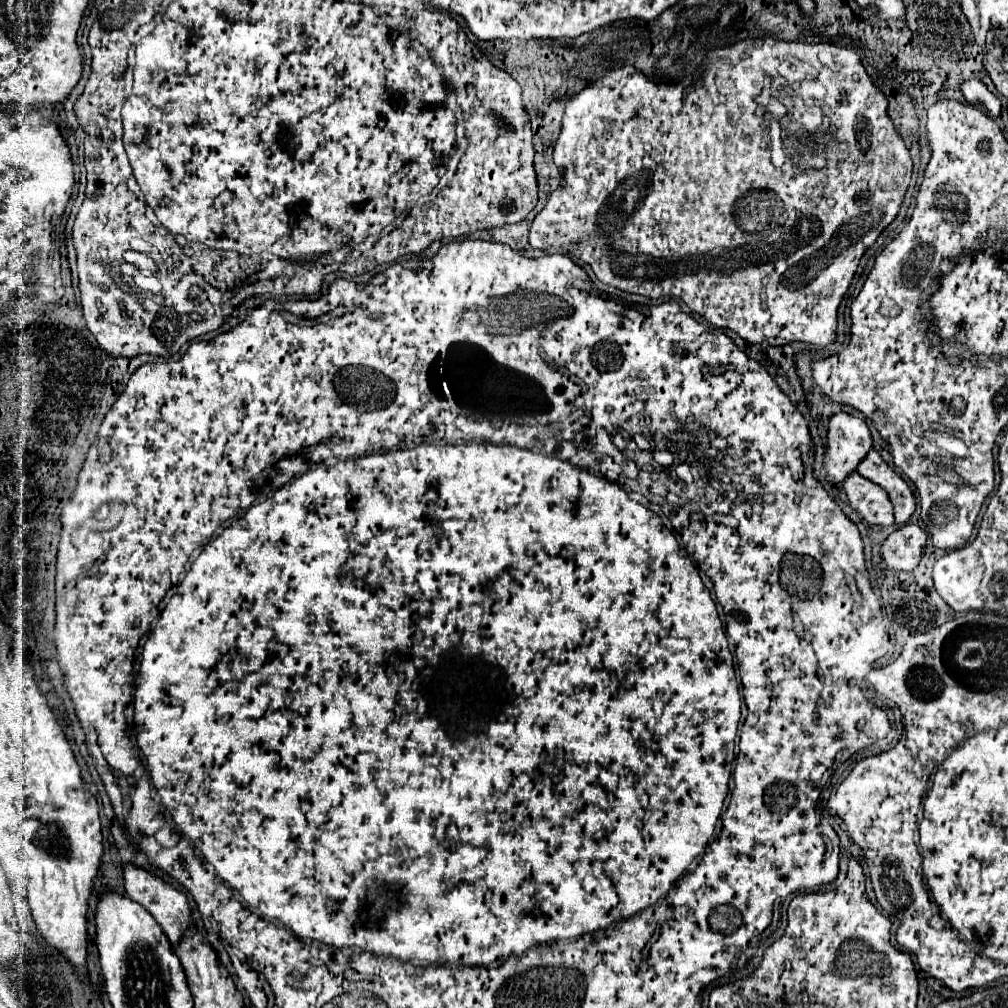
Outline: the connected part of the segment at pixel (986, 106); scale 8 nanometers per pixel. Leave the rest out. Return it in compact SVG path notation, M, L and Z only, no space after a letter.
M966 80L962 84L962 94L968 104L978 106L986 114L992 114L992 116L1000 114L1000 108L1002 108L1000 100L986 88L986 84L982 80Z

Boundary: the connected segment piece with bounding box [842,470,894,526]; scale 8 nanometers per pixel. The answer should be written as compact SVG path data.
M852 470L852 474L848 474L848 478L842 482L842 486L844 486L844 492L848 494L850 506L866 522L878 524L878 526L894 524L890 498L880 486L876 486L874 482L868 482L856 470Z

